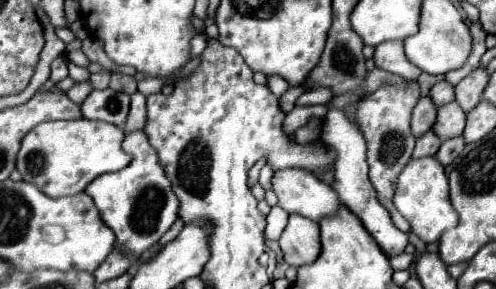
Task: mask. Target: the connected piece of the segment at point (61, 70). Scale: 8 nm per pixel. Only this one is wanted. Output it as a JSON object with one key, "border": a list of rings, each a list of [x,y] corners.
{"border":[[[59,56],[59,58],[55,58],[53,64],[51,64],[51,80],[57,84],[57,82],[61,82],[65,76],[67,76],[67,58],[65,58],[65,56]]]}

